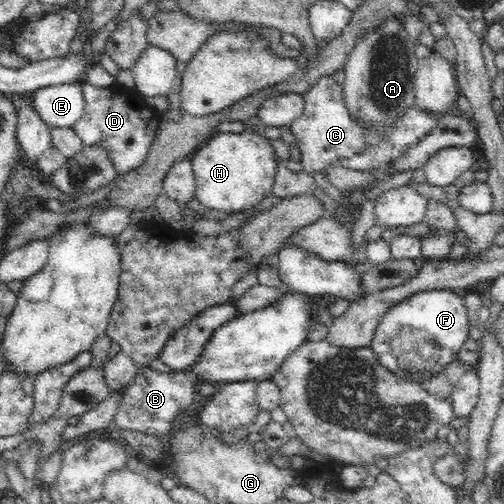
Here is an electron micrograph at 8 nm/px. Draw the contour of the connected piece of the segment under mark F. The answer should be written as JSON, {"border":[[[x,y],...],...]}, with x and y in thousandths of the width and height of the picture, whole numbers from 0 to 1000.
{"border":[[[841,575],[821,579],[794,595],[790,603],[774,607],[766,623],[758,627],[754,645],[748,647],[738,681],[734,683],[754,722],[770,730],[790,752],[806,752],[817,758],[837,760],[857,746],[869,744],[901,714],[909,714],[909,702],[923,694],[923,679],[931,671],[929,617],[921,607],[921,591],[885,575]]]}

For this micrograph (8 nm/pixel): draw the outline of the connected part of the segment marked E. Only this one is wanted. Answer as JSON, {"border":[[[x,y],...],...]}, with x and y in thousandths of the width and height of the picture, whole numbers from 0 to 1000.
{"border":[[[163,163],[75,175],[58,187],[67,220],[103,254],[145,252],[163,236],[167,188]]]}

